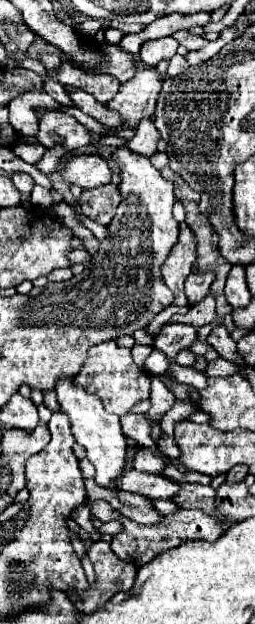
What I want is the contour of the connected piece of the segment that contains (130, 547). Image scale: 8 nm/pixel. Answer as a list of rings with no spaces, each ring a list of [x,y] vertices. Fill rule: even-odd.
[[[93,502],[91,504],[91,514],[95,518],[99,518],[101,522],[109,522],[109,520],[119,520],[123,524],[123,530],[119,534],[113,536],[111,542],[111,550],[123,560],[133,564],[135,568],[145,566],[147,562],[151,562],[155,556],[181,546],[181,542],[189,542],[189,540],[207,540],[213,542],[221,536],[221,526],[215,518],[209,518],[209,514],[201,514],[201,510],[179,510],[175,514],[163,516],[163,520],[157,526],[141,526],[137,522],[131,522],[129,518],[117,514],[117,510],[113,510],[113,506],[109,506],[109,502]]]

